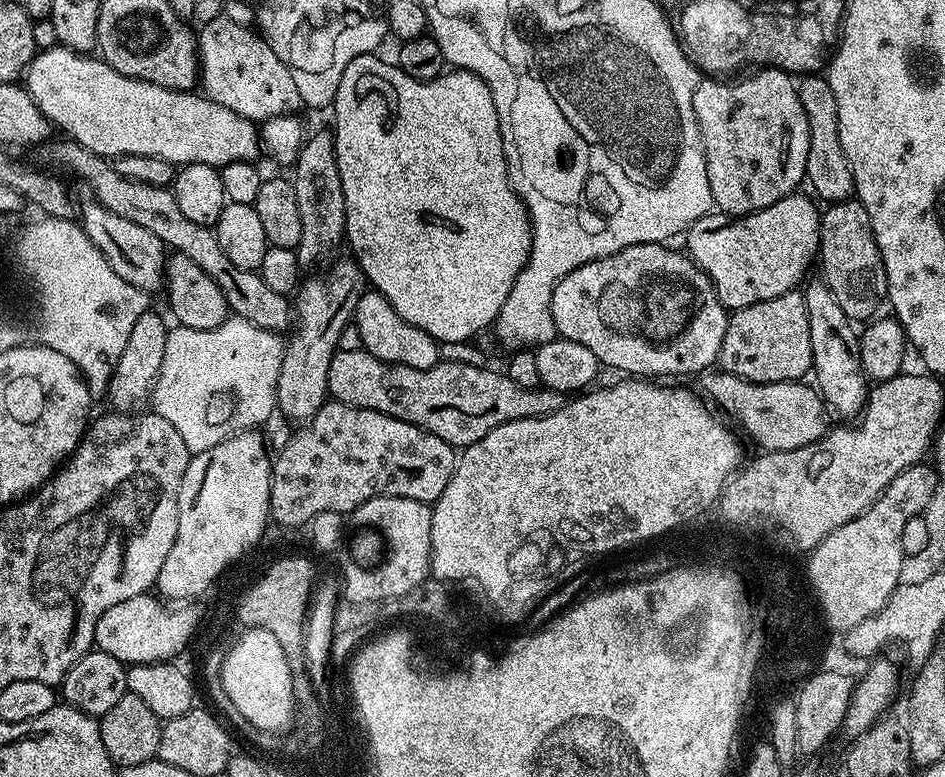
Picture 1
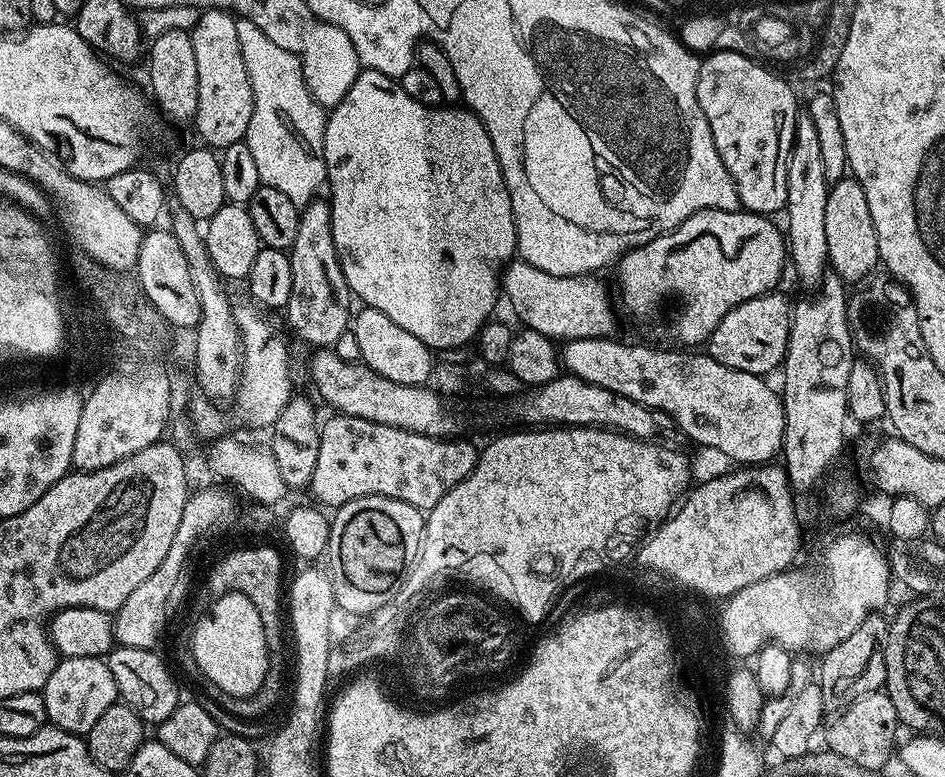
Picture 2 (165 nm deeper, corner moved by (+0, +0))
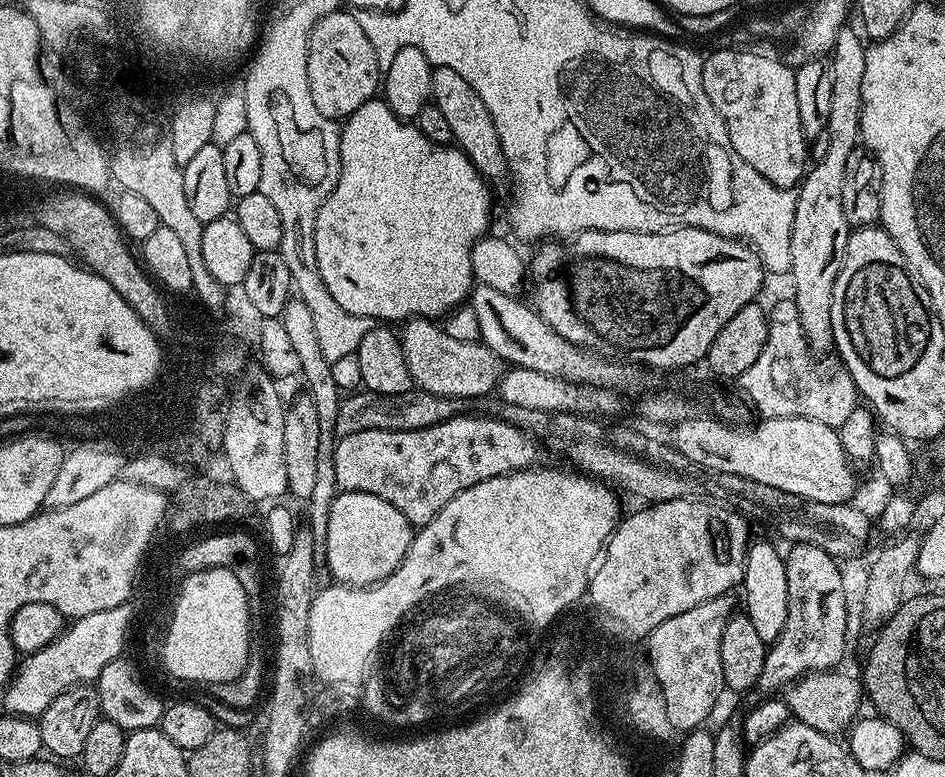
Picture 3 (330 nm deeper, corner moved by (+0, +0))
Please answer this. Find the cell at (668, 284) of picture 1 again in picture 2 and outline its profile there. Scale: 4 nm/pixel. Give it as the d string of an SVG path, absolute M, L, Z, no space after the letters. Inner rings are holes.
M513 259L502 272L502 296L508 299L512 312L523 327L538 330L553 342L578 338L611 337L616 328L612 317L612 300L608 288L595 275L555 276L530 266L524 260Z

